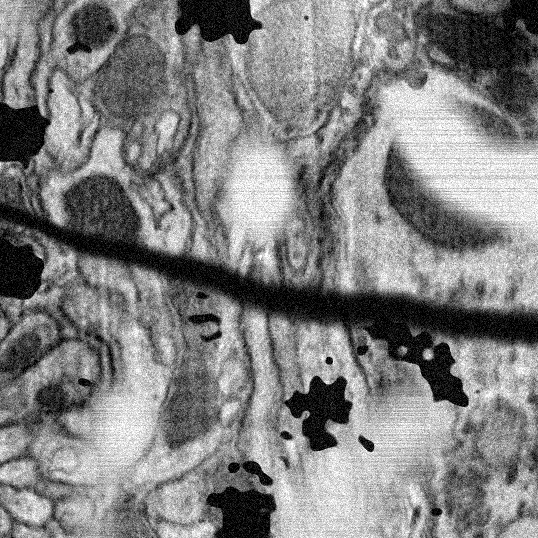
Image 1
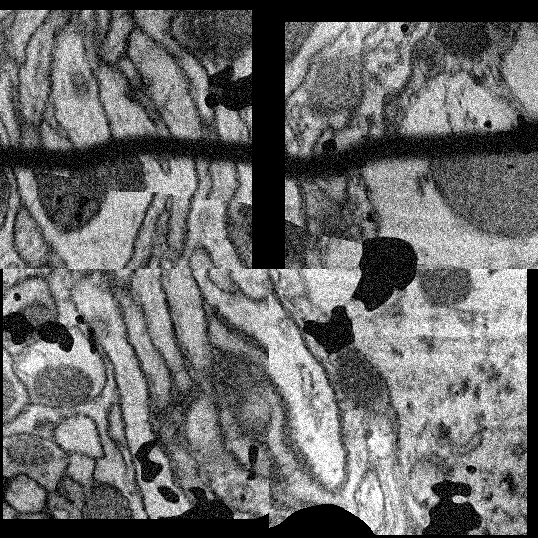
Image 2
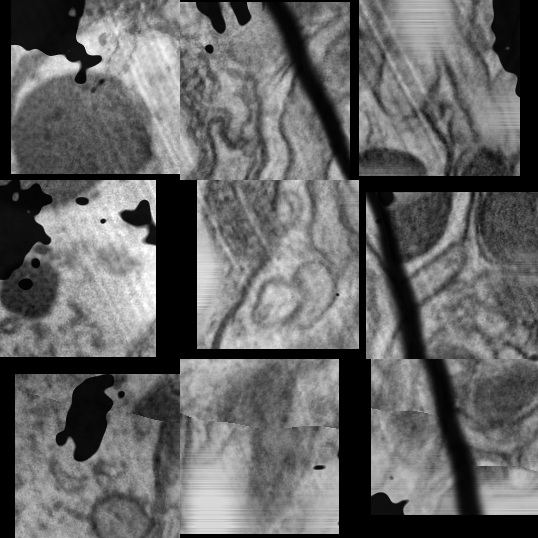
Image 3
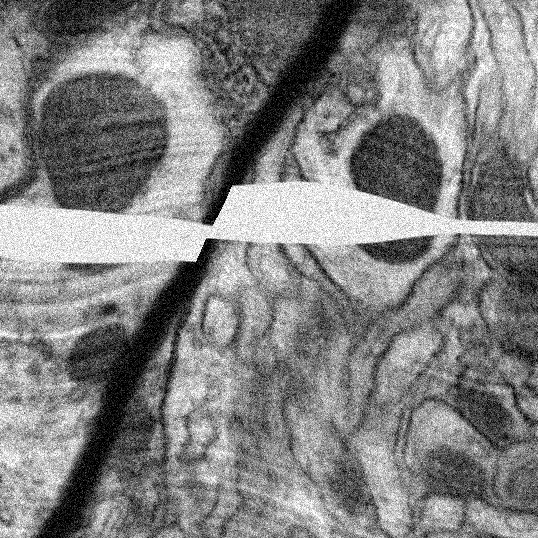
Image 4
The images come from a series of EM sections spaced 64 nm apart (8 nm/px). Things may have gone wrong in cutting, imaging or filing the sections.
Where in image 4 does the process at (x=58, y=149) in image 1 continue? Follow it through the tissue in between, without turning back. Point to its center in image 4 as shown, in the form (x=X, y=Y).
(x=452, y=11)

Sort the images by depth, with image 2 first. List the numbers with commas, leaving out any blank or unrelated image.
2, 3, 4, 1

